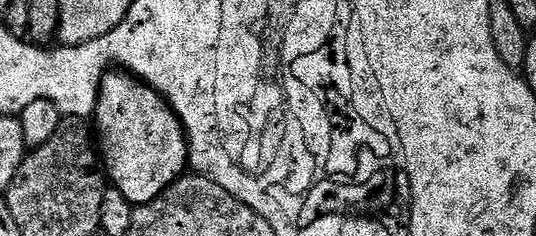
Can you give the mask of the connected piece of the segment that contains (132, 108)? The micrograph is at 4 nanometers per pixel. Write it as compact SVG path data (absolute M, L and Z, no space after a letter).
M109 71L105 73L102 83L100 84L100 93L96 96L96 112L94 114L95 128L98 130L98 153L102 158L102 168L106 174L107 180L110 182L111 188L122 191L122 195L126 195L126 199L133 207L137 205L145 205L153 201L158 195L162 195L167 191L176 180L189 168L190 158L188 155L188 138L184 136L184 128L180 125L180 120L176 117L176 112L168 106L162 94L156 89L151 89L149 85L145 85L143 81L129 75L124 71Z

